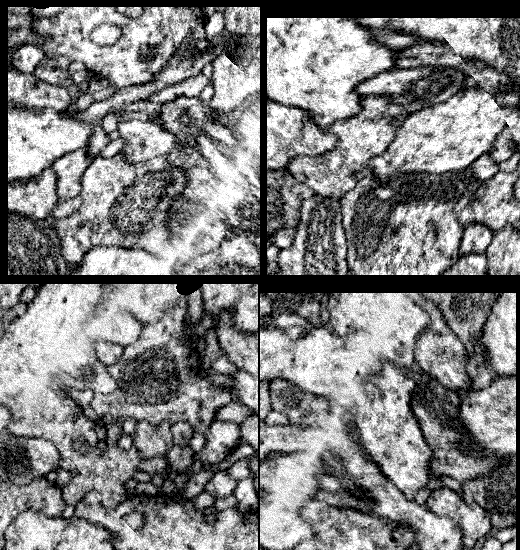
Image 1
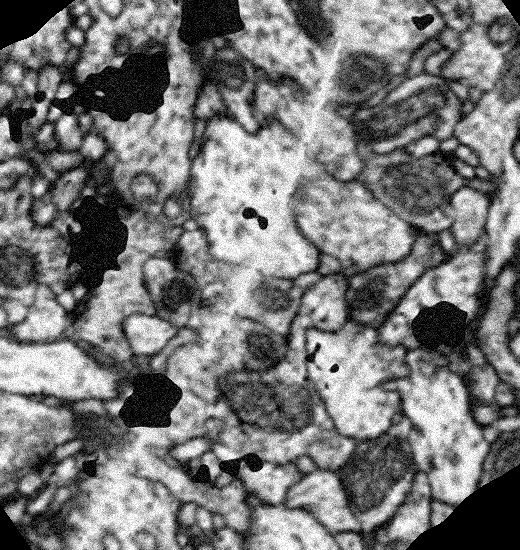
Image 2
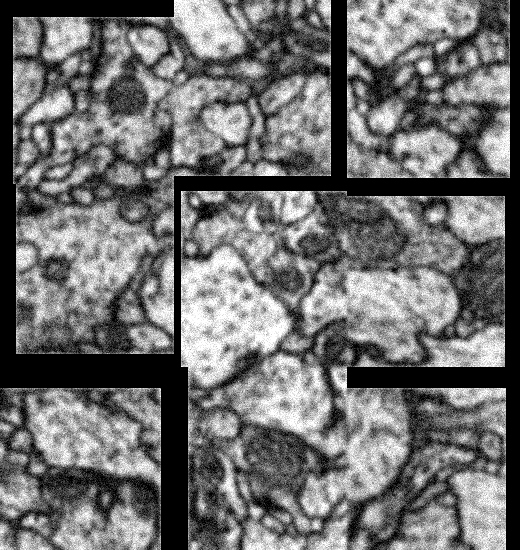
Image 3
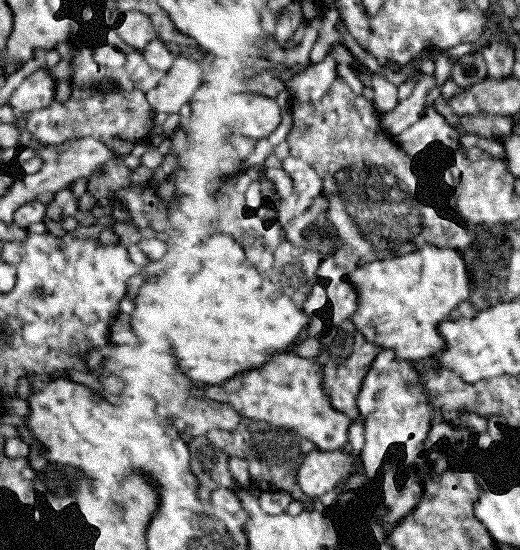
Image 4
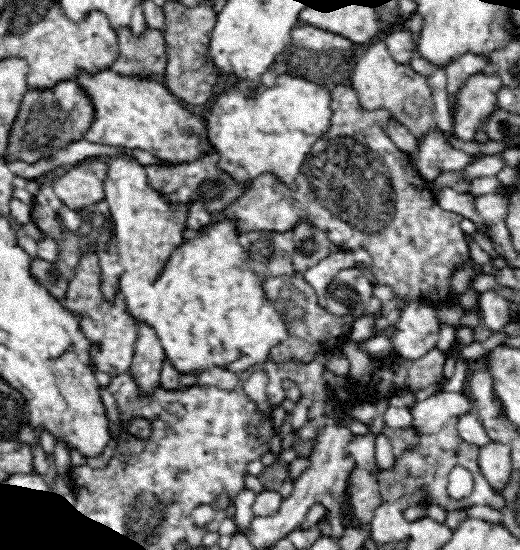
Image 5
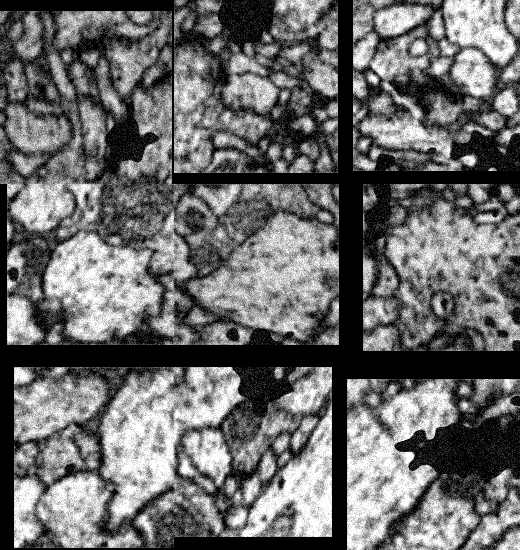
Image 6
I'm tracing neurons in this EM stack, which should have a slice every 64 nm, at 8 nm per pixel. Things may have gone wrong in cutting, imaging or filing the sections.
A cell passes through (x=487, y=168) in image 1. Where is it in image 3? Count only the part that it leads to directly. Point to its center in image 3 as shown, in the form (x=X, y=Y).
(x=37, y=466)

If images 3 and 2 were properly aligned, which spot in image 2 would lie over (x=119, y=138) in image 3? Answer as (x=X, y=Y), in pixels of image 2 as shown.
(x=44, y=241)

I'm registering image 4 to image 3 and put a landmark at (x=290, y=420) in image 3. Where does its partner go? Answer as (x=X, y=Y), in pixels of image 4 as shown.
(x=287, y=417)

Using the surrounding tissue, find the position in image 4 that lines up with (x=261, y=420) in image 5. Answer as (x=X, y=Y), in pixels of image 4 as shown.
(x=109, y=239)

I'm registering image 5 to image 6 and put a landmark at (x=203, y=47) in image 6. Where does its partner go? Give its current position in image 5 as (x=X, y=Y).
(x=469, y=295)

